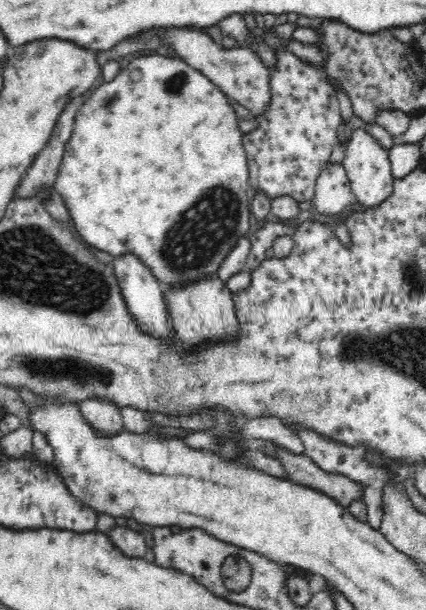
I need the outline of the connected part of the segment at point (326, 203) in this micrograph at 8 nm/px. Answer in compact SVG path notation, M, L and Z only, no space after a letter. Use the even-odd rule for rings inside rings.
M329 163L317 178L315 198L312 204L324 215L342 213L352 202L354 195L347 172L341 163Z

